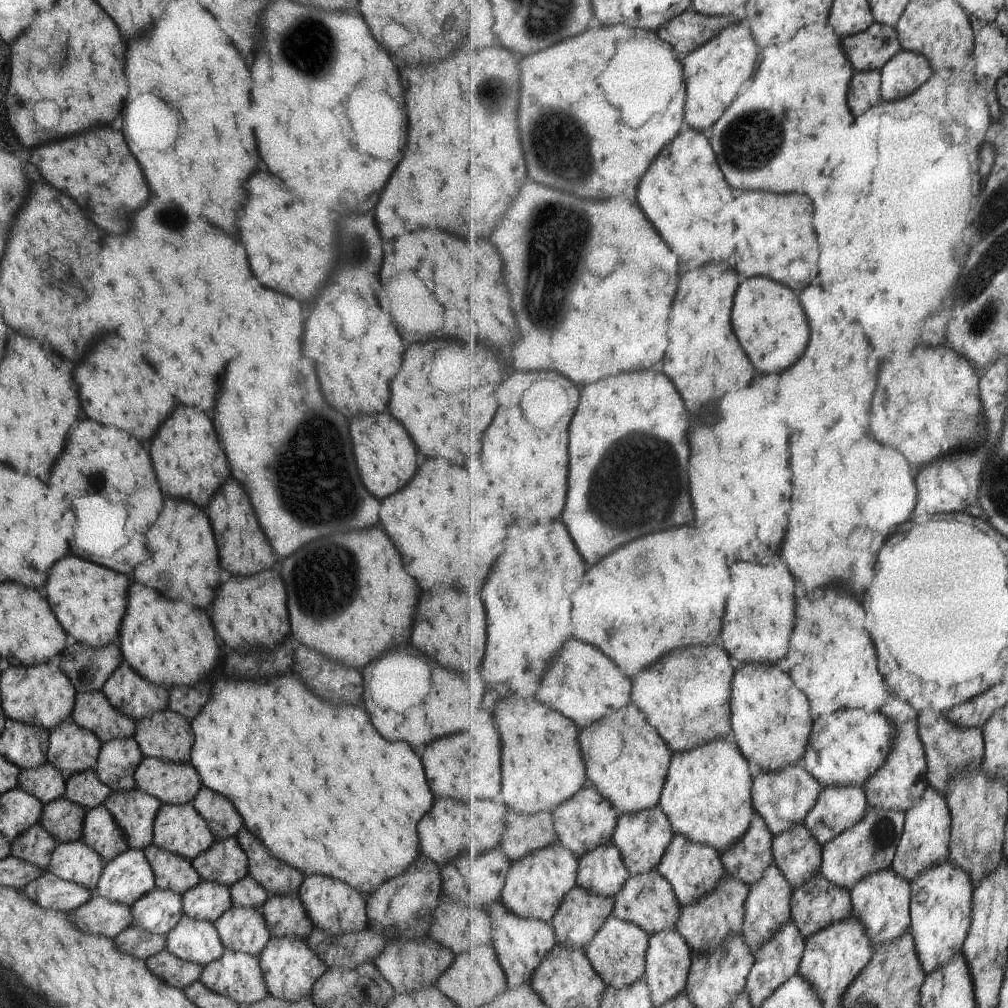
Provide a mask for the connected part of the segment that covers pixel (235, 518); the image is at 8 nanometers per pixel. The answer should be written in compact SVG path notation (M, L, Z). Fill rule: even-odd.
M231 478L217 490L217 494L211 498L211 502L208 502L207 515L218 550L220 568L224 575L252 575L273 568L277 556L273 554L248 499L248 494L239 482Z

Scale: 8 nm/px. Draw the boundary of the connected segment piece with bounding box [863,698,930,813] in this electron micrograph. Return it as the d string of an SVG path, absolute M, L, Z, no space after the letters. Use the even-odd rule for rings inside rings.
M895 698L887 706L883 706L883 712L894 722L897 729L895 742L889 753L888 762L881 770L877 770L868 782L863 784L865 795L870 807L885 808L885 810L899 810L907 813L907 810L921 800L921 796L927 792L928 782L928 759L923 741L917 734L917 714L911 708L911 704L903 702L901 698Z

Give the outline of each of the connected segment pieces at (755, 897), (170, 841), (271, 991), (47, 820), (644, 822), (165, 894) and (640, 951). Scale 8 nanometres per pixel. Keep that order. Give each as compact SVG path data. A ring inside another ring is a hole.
M775 860L767 868L765 878L759 880L757 884L753 884L750 888L751 893L745 904L744 930L742 934L754 952L769 942L777 933L777 930L781 929L781 926L792 920L793 890L793 884L781 872L781 868L777 866Z
M192 801L159 806L152 825L153 845L193 860L214 841L209 826L199 816Z
M270 936L257 957L268 994L286 1001L296 1001L309 995L315 980L327 969L326 964L319 960L305 940L291 937Z
M59 796L43 805L38 822L57 842L80 840L85 814L83 806Z
M659 806L653 809L645 809L638 813L626 814L620 818L616 833L612 842L624 856L624 863L632 875L642 875L649 871L659 872L661 864L669 846L672 845L676 834L672 829L668 816Z
M154 887L133 902L130 910L130 926L165 936L183 915L181 894Z
M612 914L585 952L607 986L625 989L645 980L649 947L648 932L645 932L637 923L621 920Z

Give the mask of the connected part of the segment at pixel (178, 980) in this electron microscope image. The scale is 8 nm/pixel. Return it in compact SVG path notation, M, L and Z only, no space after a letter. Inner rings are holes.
M167 950L147 958L145 964L155 978L177 989L185 989L189 984L198 981L203 968L201 964L180 960Z

